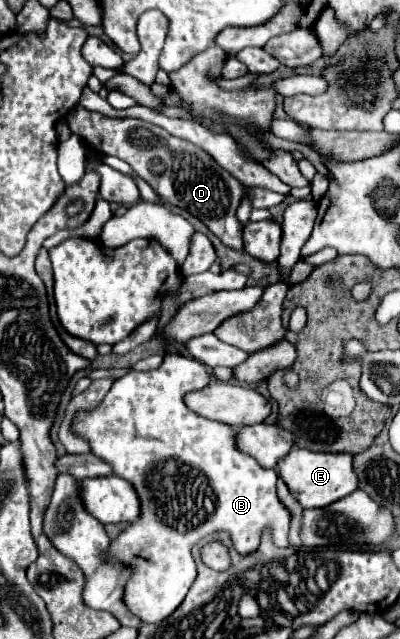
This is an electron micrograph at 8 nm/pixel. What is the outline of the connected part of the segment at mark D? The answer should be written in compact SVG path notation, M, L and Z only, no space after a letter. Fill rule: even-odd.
M74 106L68 112L66 122L70 130L78 134L92 152L110 154L128 162L130 168L142 180L146 180L154 190L158 190L162 178L168 178L172 182L170 202L174 206L182 206L192 216L202 220L210 228L210 232L214 232L228 248L244 250L242 224L236 218L236 208L240 206L244 186L222 166L218 166L208 152L182 138L170 136L164 128L154 126L150 122L138 118L110 118L100 112L84 110L82 106ZM134 128L136 128L136 136L130 136Z

